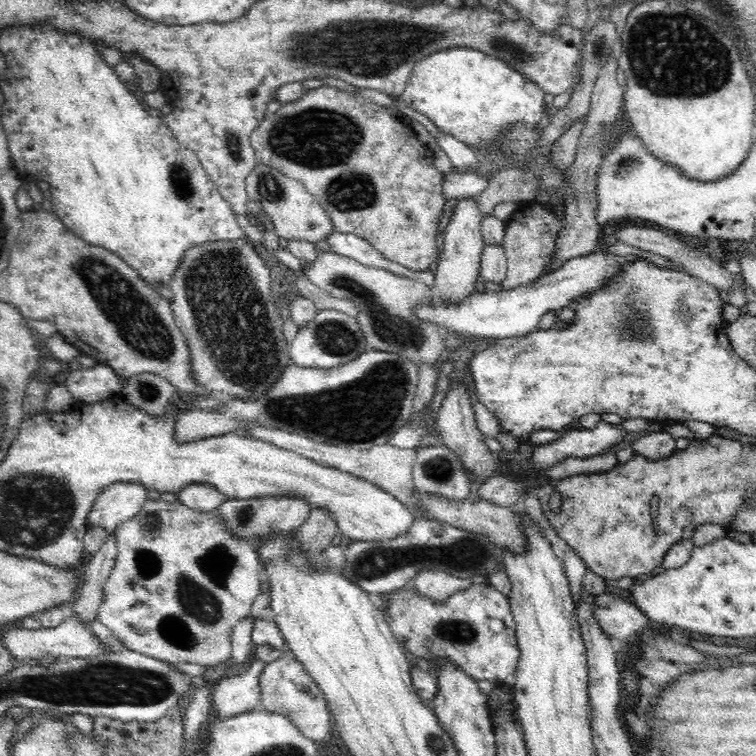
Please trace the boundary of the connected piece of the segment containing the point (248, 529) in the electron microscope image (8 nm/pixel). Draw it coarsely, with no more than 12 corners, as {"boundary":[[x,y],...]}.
{"boundary":[[298,497],[230,499],[217,509],[227,529],[260,540],[302,527]]}

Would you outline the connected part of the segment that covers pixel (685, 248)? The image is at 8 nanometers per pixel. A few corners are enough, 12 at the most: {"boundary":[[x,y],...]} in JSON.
{"boundary":[[648,226],[616,230],[620,242],[674,261],[730,292],[734,274],[676,235]]}

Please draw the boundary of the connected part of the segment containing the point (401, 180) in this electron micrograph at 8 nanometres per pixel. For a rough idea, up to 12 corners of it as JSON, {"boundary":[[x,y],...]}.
{"boundary":[[333,86],[251,132],[336,232],[433,269],[447,198],[408,121]]}

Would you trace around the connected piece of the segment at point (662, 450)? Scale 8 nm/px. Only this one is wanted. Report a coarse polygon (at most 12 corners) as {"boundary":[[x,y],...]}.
{"boundary":[[663,428],[647,432],[631,447],[650,461],[677,450],[674,436]]}

